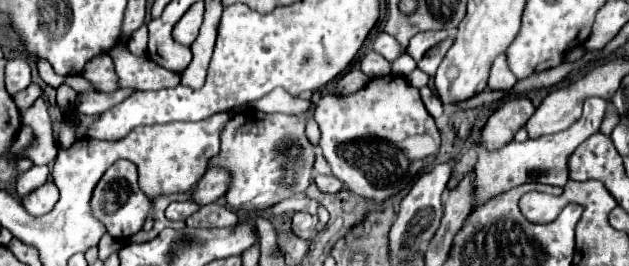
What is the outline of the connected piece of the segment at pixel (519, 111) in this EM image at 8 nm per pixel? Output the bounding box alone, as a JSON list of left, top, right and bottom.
[482,97,534,149]

